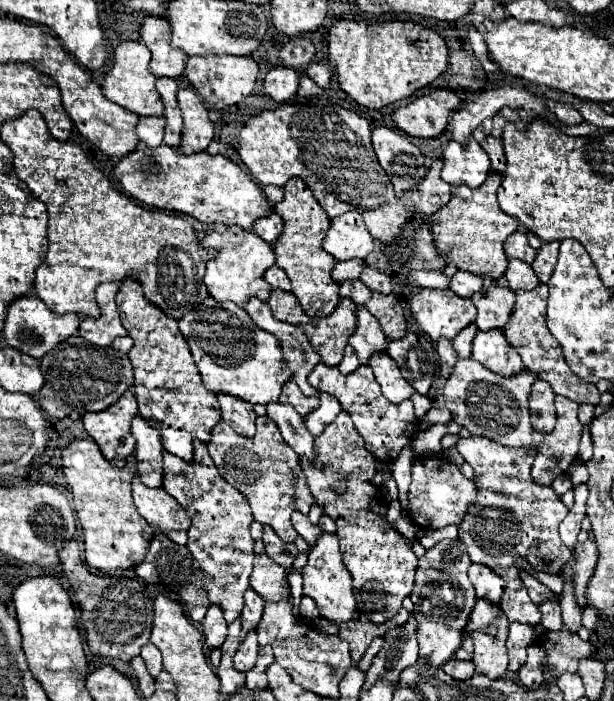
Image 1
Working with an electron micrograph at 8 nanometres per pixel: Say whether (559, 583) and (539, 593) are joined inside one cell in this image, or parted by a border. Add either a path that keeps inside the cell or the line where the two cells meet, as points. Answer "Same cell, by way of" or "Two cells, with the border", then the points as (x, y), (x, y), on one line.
Two cells, with the border (534, 574), (534, 577), (547, 586), (553, 594), (556, 594), (557, 598)

